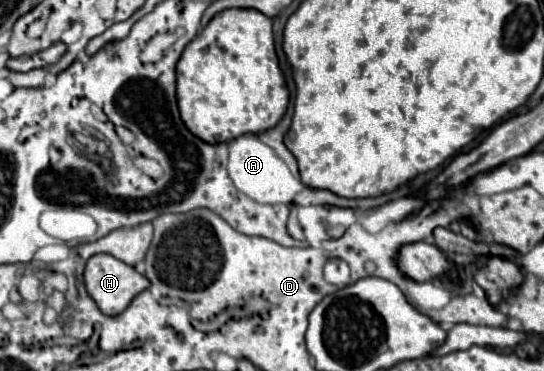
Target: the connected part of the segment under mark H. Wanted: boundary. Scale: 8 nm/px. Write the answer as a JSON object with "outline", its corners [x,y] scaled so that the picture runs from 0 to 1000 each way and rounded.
{"outline":[[[175,685],[175,690],[167,690],[160,701],[160,712],[156,712],[153,749],[156,749],[156,776],[160,776],[164,798],[175,809],[182,836],[189,846],[197,846],[197,852],[222,846],[237,825],[237,814],[274,771],[274,755],[263,739],[256,739],[244,717],[208,695],[204,685]]]}

